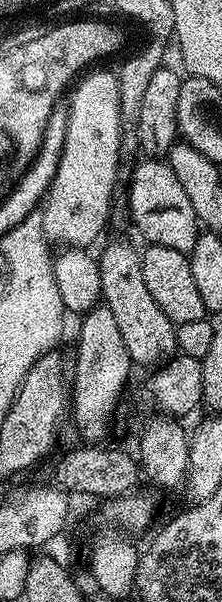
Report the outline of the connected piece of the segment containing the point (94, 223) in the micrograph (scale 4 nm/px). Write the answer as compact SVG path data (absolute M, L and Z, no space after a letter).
M113 72L89 73L73 86L74 94L73 89L69 94L70 118L63 153L40 209L44 235L54 247L90 247L110 217L110 199L118 173L118 147L124 124L122 104L118 78Z

